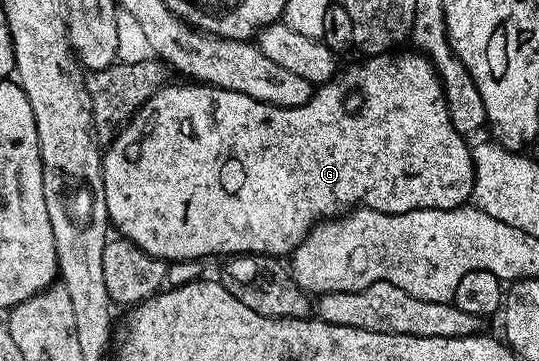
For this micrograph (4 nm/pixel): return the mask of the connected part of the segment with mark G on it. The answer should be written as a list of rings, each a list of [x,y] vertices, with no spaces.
[[[388,52],[369,55],[358,65],[334,77],[329,84],[320,86],[313,98],[299,107],[281,109],[251,99],[242,93],[216,89],[213,85],[200,83],[167,83],[158,93],[151,95],[147,103],[136,113],[133,120],[117,134],[104,150],[101,158],[101,174],[105,188],[105,202],[112,228],[126,237],[135,247],[147,251],[166,263],[178,261],[200,262],[201,257],[226,255],[262,255],[269,259],[281,259],[292,254],[303,243],[305,236],[326,219],[332,219],[354,207],[374,209],[380,213],[406,213],[416,209],[459,209],[473,195],[473,150],[470,142],[459,131],[455,131],[445,102],[445,89],[437,77],[437,68],[420,52]]]

